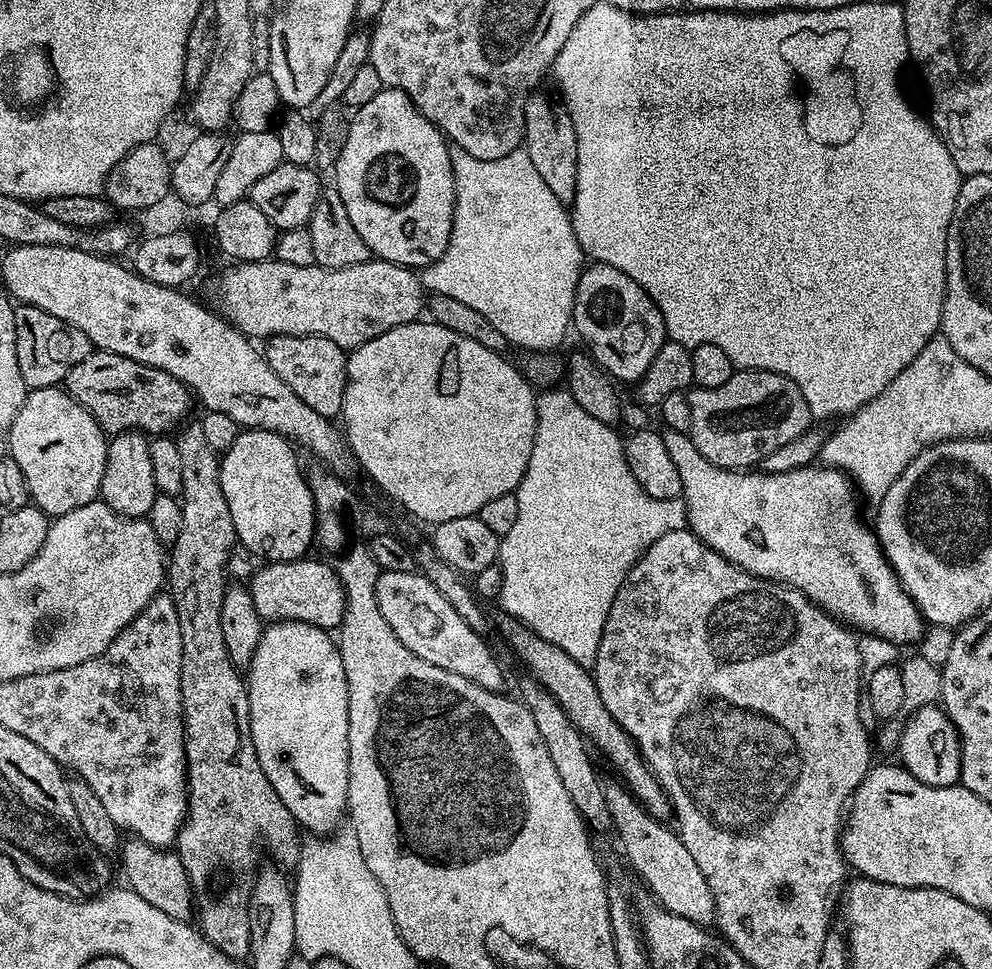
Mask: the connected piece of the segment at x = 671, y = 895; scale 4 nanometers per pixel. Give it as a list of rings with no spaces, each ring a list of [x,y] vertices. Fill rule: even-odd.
[[[615,783],[604,784],[612,828],[624,847],[624,856],[628,859],[629,866],[644,879],[645,886],[652,891],[651,899],[670,914],[678,914],[678,918],[686,918],[701,926],[711,925],[716,918],[716,903],[690,850],[686,850],[679,835],[671,827],[668,829],[664,822],[651,816],[623,783]]]

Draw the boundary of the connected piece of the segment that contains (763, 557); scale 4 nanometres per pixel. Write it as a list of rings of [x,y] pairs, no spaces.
[[[691,446],[670,447],[670,459],[678,466],[678,478],[682,478],[682,496],[688,506],[687,527],[706,546],[722,554],[722,558],[763,580],[789,584],[813,600],[833,620],[856,630],[861,628],[861,633],[881,636],[897,646],[915,645],[924,635],[924,617],[888,564],[875,531],[860,521],[854,485],[839,468],[809,466],[771,474],[763,470],[719,468]]]

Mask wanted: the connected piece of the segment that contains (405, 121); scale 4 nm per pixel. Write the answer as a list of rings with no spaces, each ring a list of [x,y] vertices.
[[[384,87],[378,98],[355,109],[348,125],[346,146],[342,146],[334,175],[334,187],[346,206],[346,214],[350,214],[354,230],[358,230],[373,257],[413,270],[423,270],[442,258],[450,242],[456,205],[450,144],[444,133],[416,109],[405,92]]]

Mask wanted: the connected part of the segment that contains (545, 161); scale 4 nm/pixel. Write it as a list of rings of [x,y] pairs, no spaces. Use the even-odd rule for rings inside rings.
[[[537,90],[528,97],[524,107],[524,142],[534,170],[538,170],[542,182],[553,192],[561,204],[571,205],[578,186],[578,142],[574,134],[574,122],[559,99],[550,97],[544,90]]]

